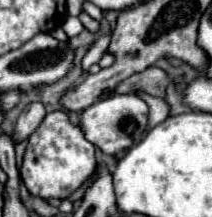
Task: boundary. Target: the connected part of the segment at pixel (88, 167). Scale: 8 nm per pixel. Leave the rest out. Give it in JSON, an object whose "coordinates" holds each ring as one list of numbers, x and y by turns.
{"coordinates":[[57,109,47,113,37,131,29,137,19,173,31,195,63,201,93,175,95,165,95,147,85,139,83,129,69,119,67,111]]}

